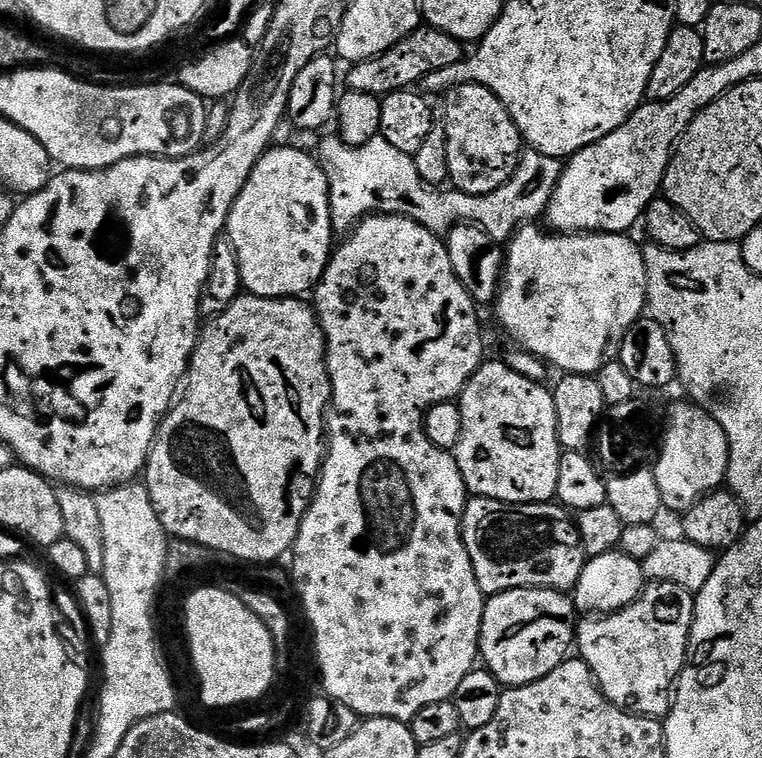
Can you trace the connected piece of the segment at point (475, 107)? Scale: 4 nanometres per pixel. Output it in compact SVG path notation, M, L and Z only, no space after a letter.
M463 83L454 85L444 96L442 130L446 134L448 178L455 191L481 196L498 190L512 177L520 160L522 137L506 106L490 89Z

